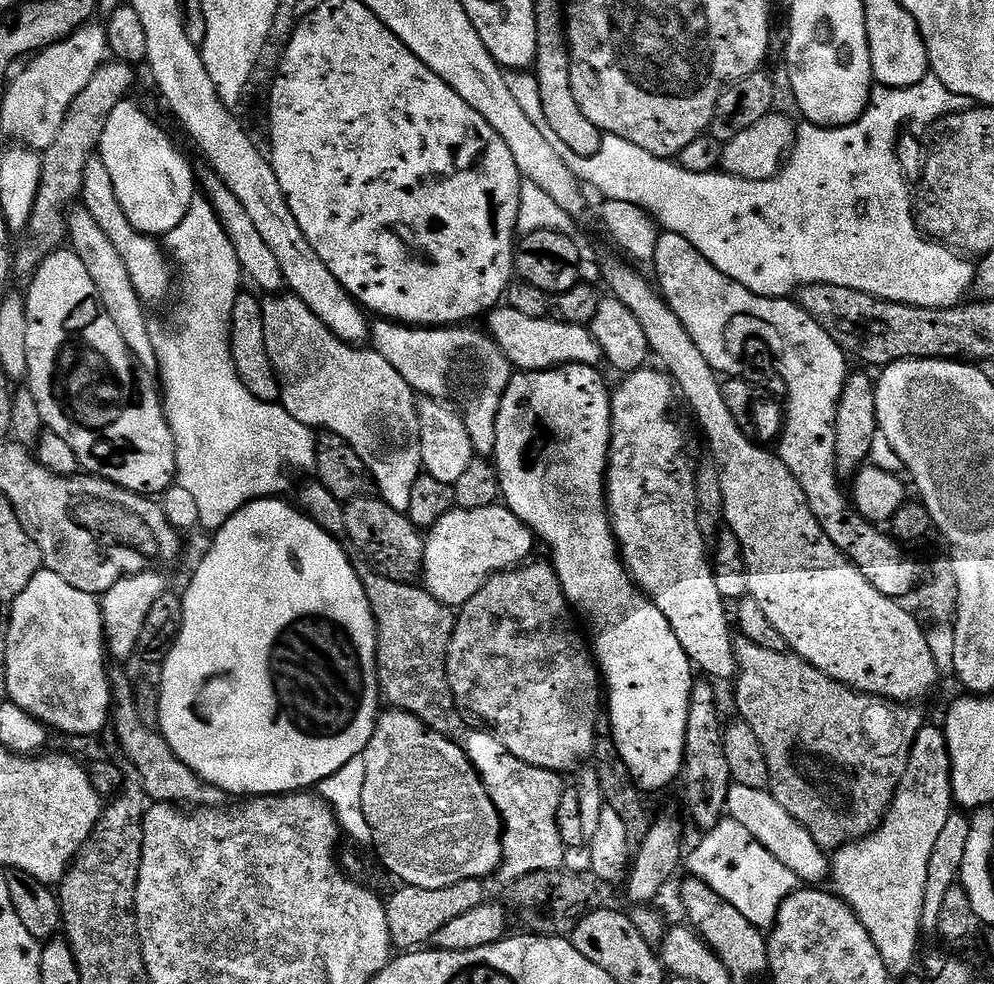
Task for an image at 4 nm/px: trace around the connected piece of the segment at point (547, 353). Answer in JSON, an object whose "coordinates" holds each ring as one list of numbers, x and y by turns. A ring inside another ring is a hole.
{"coordinates":[[497,306,487,313,487,331,493,342,506,354,513,369,521,373,543,372,566,364,601,363,602,357,598,342,592,336,591,327,582,324,567,324,559,318,525,318,518,310,507,306]]}

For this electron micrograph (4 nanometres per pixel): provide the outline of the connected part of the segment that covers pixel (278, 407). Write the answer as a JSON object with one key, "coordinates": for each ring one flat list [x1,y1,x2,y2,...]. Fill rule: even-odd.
{"coordinates":[[197,194,193,198,190,202,190,210,186,210,186,218,182,218,182,222,178,222,178,226,174,226,174,230,170,230,167,236,163,237,162,244,173,265,178,269,178,288,180,284,180,305,176,308,176,328,170,329,169,332,157,331,154,336,158,377,160,376,161,382,164,383,164,388,162,387,164,413,168,419,170,430,174,434,174,446,176,447,175,483,194,497,195,503,198,505,198,514,200,515,199,527,201,529,205,528,208,534,215,534,235,512,242,510,250,502,276,498,284,494,284,491,288,488,288,483,292,480,292,472,311,473,316,466,316,441,318,436,313,429,307,428,302,422,298,422,298,418,291,416,283,404,279,402,267,404,258,398,254,398,254,394,250,394,250,390,246,390,246,386,242,386,242,382,238,378,236,367,232,361,232,342,230,337,232,335,234,302,242,294,242,288,240,288,242,273,240,271,240,263,238,262,238,254,234,254,234,245,231,244,230,238,226,238,226,230,222,230,222,222,218,218,214,206,208,201,207,196]]}

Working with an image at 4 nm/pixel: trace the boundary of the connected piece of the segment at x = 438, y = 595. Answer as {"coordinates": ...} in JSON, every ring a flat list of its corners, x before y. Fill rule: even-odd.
{"coordinates":[[494,503,480,509,455,507,442,518,438,518,436,525,427,529,424,536,422,587,438,602,459,610,466,602,470,602,470,598,474,598,474,594,478,594,478,590,491,576,525,563,533,555,532,544,534,545,532,531,506,506]]}

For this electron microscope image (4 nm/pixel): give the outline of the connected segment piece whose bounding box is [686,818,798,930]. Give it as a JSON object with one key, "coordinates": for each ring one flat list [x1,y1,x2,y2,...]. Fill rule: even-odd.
{"coordinates":[[730,818,721,819,718,826,705,831,701,836,704,837,701,838,700,845,689,856,687,853,687,875,710,886,710,890,714,890,714,894,718,894,718,898,725,900,730,906,734,906,734,910,738,910,738,914,742,914,742,918,746,918,746,922,750,922,761,930,771,929,772,925,776,923,782,902,792,892,797,891,798,881,793,872,786,870,786,866,782,866,782,862,778,862,778,858,774,858,774,854,770,854,770,850,766,850,766,846,762,846,762,842,758,842,758,838,754,838,754,834,749,834,740,823,734,822]]}

